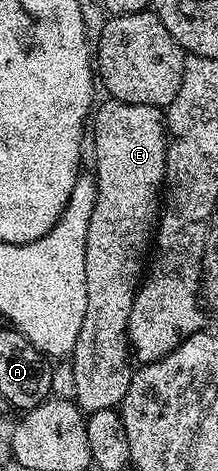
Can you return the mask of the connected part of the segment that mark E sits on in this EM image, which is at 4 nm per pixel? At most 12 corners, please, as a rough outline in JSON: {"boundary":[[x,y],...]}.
{"boundary":[[104,99],[87,311],[69,360],[82,413],[133,379],[128,322],[163,194],[162,109]]}

